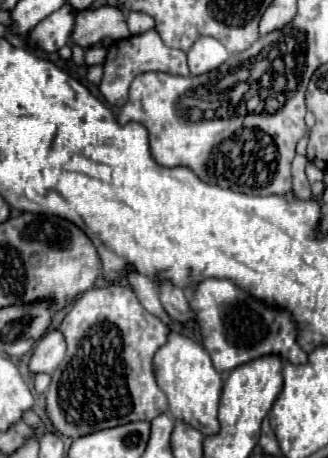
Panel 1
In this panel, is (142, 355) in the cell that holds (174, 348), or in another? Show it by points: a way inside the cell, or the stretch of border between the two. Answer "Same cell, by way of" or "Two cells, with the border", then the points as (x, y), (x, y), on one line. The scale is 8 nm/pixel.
Two cells, with the border (169, 413), (168, 399), (156, 382), (156, 377), (152, 370), (152, 360), (156, 350), (166, 343), (172, 327)

